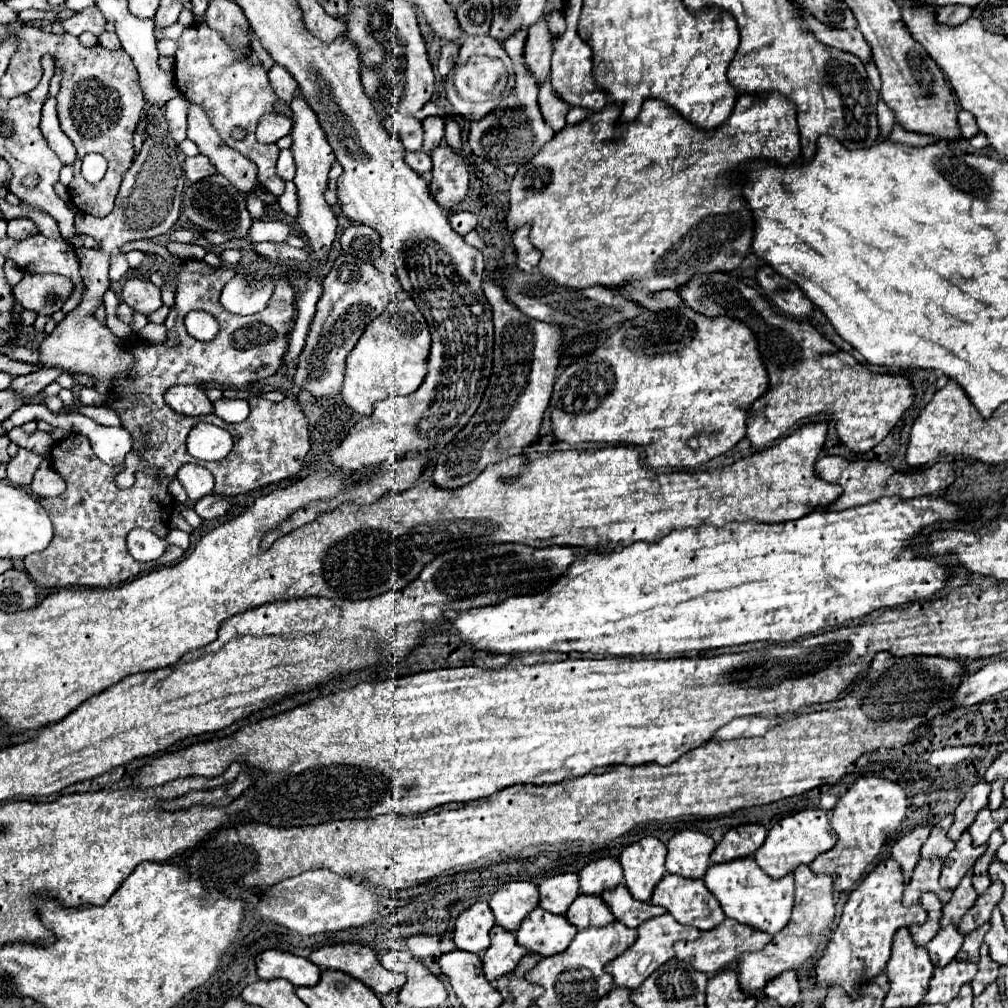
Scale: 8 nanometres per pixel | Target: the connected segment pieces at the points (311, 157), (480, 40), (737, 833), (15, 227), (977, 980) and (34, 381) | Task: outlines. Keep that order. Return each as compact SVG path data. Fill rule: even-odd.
M295 96L295 102L291 102L291 110L293 110L293 146L291 152L295 156L295 164L297 164L297 174L293 178L295 186L297 186L297 196L299 196L299 214L297 214L297 222L303 230L303 234L307 236L309 248L313 252L311 260L323 264L327 260L327 254L331 252L335 234L337 234L337 216L333 212L333 208L325 202L323 194L327 190L327 174L335 162L335 154L325 138L325 132L321 130L315 112L309 108L309 104L305 102L305 98Z
M487 34L485 36L465 36L461 52L459 52L459 58L457 58L457 64L465 64L467 58L471 58L471 56L499 58L505 64L507 70L511 71L506 86L507 94L511 92L515 85L513 66L511 60L507 60L507 52L503 52L503 46L501 46L499 40L495 40L495 38L487 36Z
M741 824L737 828L731 828L719 846L713 850L711 860L713 862L729 862L735 858L751 856L763 842L765 842L767 830L761 824Z
M15 218L9 222L9 228L7 228L7 236L19 240L19 238L27 238L27 236L33 236L37 234L37 226L33 220L29 218Z
M987 944L981 946L981 960L977 962L979 964L979 972L977 976L973 978L971 986L973 986L973 992L975 996L979 996L987 984L991 984L993 980L997 980L997 970L999 970L999 964L991 960L989 956L989 950L987 950Z
M43 368L43 370L35 370L27 376L17 376L11 382L11 390L17 392L23 398L33 398L37 396L45 386L49 386L53 380L57 380L57 376L61 374L61 370L57 368Z

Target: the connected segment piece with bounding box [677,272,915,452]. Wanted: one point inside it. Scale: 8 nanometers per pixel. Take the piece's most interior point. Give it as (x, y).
(809, 376)

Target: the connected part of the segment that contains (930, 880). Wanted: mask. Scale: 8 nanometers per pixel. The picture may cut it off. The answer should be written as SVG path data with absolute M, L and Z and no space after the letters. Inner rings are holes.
M933 856L933 858L921 858L913 876L911 876L911 882L907 884L905 888L905 896L903 896L903 904L911 906L911 904L917 904L921 894L927 892L927 890L933 890L941 902L947 902L951 898L951 890L949 888L941 888L939 886L939 874L941 874L941 858Z

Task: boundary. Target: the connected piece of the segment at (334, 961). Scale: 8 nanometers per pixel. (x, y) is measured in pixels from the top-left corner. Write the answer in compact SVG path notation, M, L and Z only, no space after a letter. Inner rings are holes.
M363 944L323 946L323 948L315 950L309 958L321 970L341 970L341 972L361 980L377 996L389 994L391 990L405 984L403 974L395 974L395 972L387 970L377 960L377 954L369 946L363 946Z

